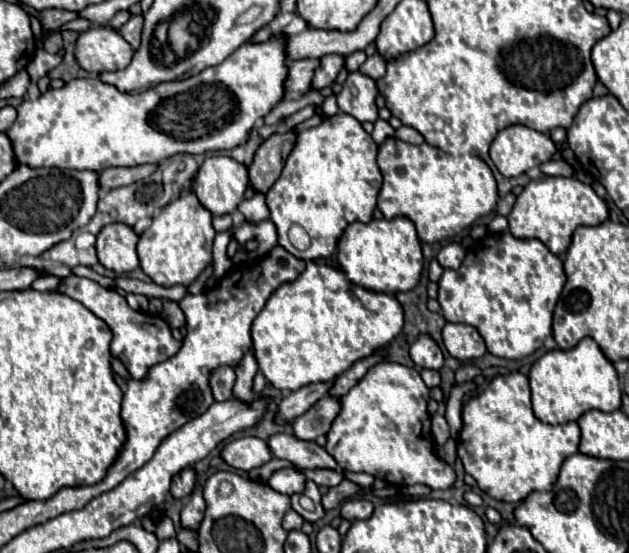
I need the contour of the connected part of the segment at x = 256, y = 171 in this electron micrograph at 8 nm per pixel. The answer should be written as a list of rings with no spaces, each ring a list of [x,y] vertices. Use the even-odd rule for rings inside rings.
[[[294,129],[288,133],[274,133],[258,147],[254,163],[250,165],[250,183],[256,191],[266,193],[280,177],[280,171],[296,143],[296,137],[298,133]]]

